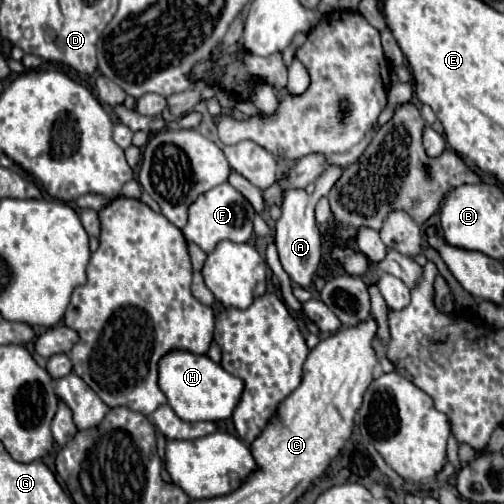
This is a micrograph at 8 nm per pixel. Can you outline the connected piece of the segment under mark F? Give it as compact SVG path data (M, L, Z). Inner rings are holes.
M220 183L210 191L202 193L190 207L188 207L188 225L182 229L186 241L196 243L206 253L212 253L214 247L228 239L234 243L246 243L252 237L252 221L254 221L254 207L244 199L240 191L236 191L230 183Z

